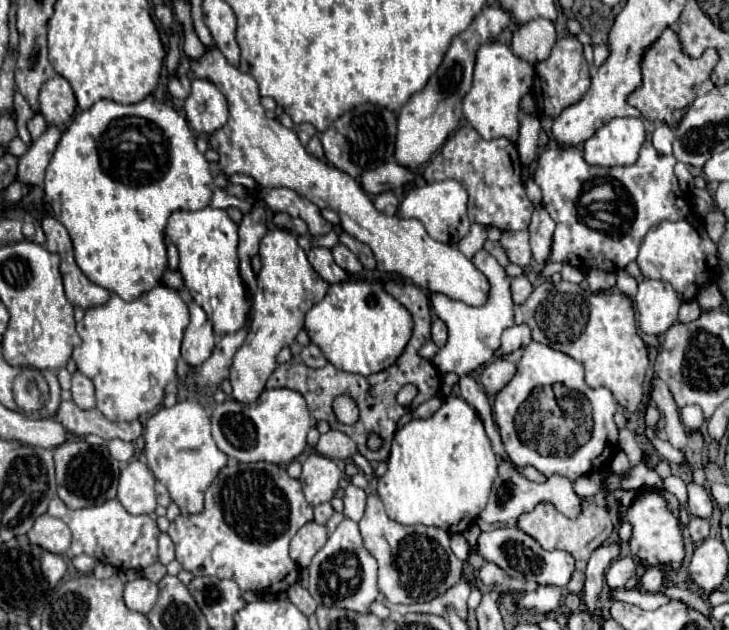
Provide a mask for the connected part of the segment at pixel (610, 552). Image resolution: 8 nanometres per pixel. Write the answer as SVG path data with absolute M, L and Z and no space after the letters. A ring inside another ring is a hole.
M607 542L603 546L599 546L593 554L591 554L591 560L587 564L587 578L585 578L585 588L583 588L583 594L585 594L585 604L589 610L593 610L595 606L595 600L603 588L603 582L605 582L605 570L609 568L609 564L621 554L621 542Z

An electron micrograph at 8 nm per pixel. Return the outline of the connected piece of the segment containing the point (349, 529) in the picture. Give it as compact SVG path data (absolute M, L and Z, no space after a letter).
M345 518L329 536L327 544L313 556L309 564L309 594L317 604L337 606L361 614L367 614L369 606L379 598L377 560L363 546L359 526L353 520Z

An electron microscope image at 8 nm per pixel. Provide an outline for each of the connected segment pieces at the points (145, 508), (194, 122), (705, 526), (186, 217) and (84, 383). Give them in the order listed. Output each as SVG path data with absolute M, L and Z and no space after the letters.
M133 460L121 472L117 500L129 514L151 514L157 506L153 484L153 472L143 462Z
M193 80L191 82L191 94L185 100L185 112L187 112L187 122L191 124L191 128L195 132L211 134L227 122L227 100L221 94L221 90L215 84L211 84L209 80Z
M693 518L693 522L691 522L691 538L693 538L693 542L701 542L707 536L709 536L709 520Z
M203 208L195 212L177 210L169 216L167 236L179 250L179 272L193 300L205 310L207 318L213 322L217 336L233 334L245 326L247 312L251 310L251 300L245 298L243 308L243 280L239 276L239 258L237 258L237 224L229 218L225 210Z
M81 372L71 374L71 392L73 392L73 402L79 408L83 408L83 410L95 408L95 386Z

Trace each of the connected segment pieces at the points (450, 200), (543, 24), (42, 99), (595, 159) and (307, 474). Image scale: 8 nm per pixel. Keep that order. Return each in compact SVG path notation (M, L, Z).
M443 180L443 182L433 182L433 184L423 184L413 188L399 204L399 216L421 220L431 238L451 246L457 246L469 234L471 228L467 216L467 192L457 180Z
M545 18L531 20L521 24L511 38L511 50L519 58L527 60L529 64L537 64L545 60L555 44L555 24Z
M63 76L47 80L39 94L39 112L51 126L63 126L77 108L71 84Z
M613 118L585 142L585 160L593 166L607 166L607 168L633 164L639 158L639 148L643 140L645 140L645 128L641 118Z
M311 454L303 464L303 474L299 480L303 486L305 500L311 506L317 506L333 498L339 488L341 470L333 460L321 454Z

